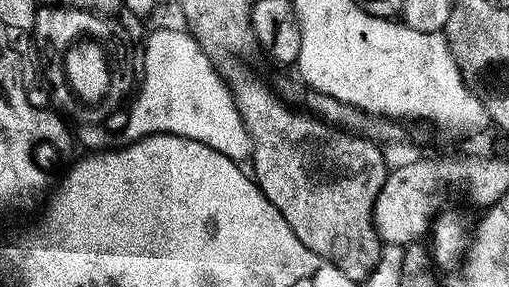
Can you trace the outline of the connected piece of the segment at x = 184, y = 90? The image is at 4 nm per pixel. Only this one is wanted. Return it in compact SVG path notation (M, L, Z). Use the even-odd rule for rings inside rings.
M159 28L150 34L143 52L143 78L141 74L134 98L128 107L129 124L121 133L126 143L157 133L173 133L204 142L236 162L250 155L251 142L231 89L186 29Z

